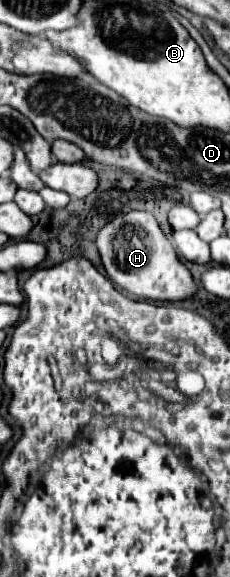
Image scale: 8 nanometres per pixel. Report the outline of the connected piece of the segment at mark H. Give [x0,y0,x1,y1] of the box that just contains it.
[97,210,195,302]

